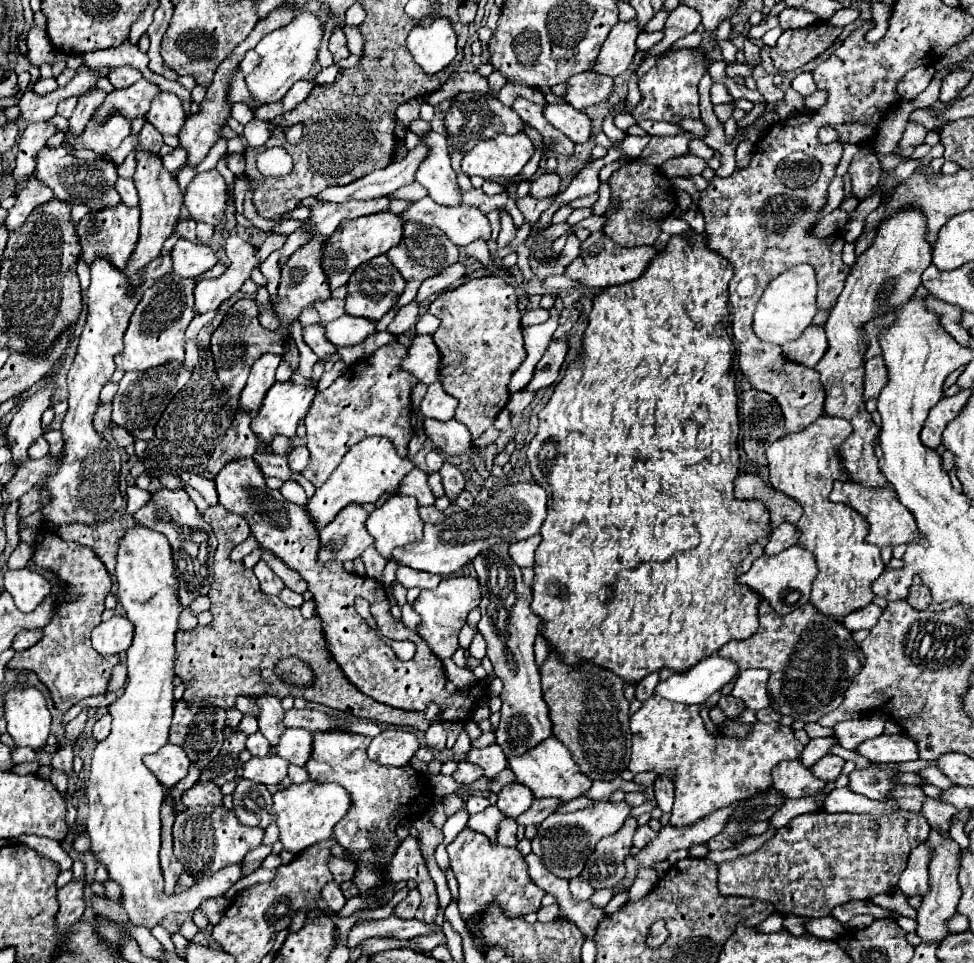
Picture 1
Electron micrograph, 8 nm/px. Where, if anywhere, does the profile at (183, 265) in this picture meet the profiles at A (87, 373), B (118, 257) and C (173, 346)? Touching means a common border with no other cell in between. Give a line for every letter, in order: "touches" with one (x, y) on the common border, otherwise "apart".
A: touches (171, 261)
B: apart
C: touches (180, 275)

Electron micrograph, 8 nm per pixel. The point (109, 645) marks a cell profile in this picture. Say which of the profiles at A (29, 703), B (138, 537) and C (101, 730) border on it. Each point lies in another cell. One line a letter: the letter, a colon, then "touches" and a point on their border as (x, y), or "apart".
A: apart
B: touches (133, 631)
C: apart

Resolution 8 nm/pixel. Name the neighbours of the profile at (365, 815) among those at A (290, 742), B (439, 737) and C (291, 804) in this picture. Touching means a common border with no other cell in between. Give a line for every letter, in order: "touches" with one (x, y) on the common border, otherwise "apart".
A: touches (311, 749)
B: apart
C: touches (344, 790)

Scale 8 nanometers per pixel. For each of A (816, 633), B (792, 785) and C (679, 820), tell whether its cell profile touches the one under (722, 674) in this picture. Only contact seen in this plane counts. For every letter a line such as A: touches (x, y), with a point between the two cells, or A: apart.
A: touches (729, 659)
B: apart
C: touches (676, 702)

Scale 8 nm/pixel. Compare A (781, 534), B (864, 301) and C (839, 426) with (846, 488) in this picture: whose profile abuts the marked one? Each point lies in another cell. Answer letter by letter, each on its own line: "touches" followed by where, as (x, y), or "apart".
A: apart
B: touches (866, 485)
C: touches (855, 511)

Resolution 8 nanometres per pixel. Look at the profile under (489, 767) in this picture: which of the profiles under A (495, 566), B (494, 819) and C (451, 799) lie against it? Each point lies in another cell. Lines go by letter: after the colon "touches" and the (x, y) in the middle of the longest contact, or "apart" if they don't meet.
A: touches (502, 750)
B: apart
C: apart

